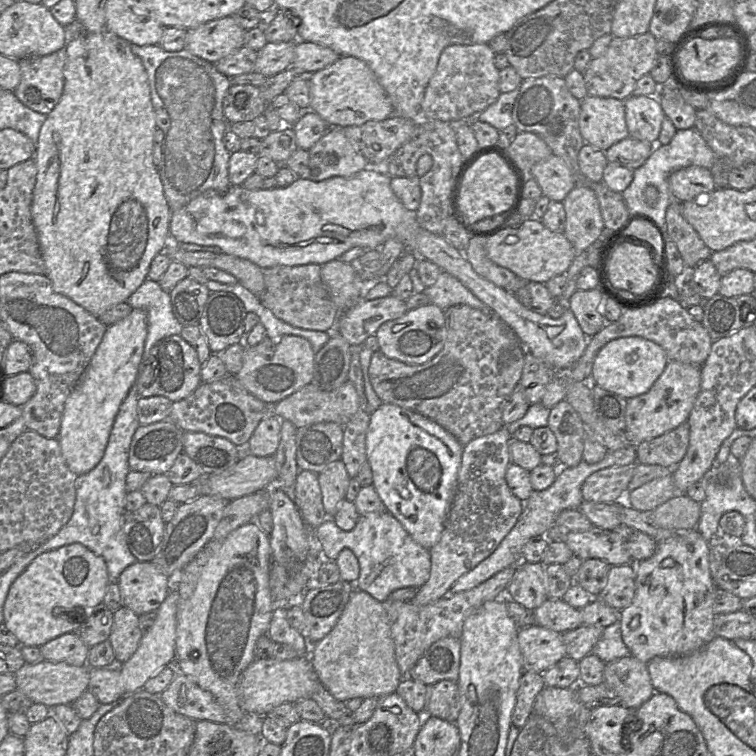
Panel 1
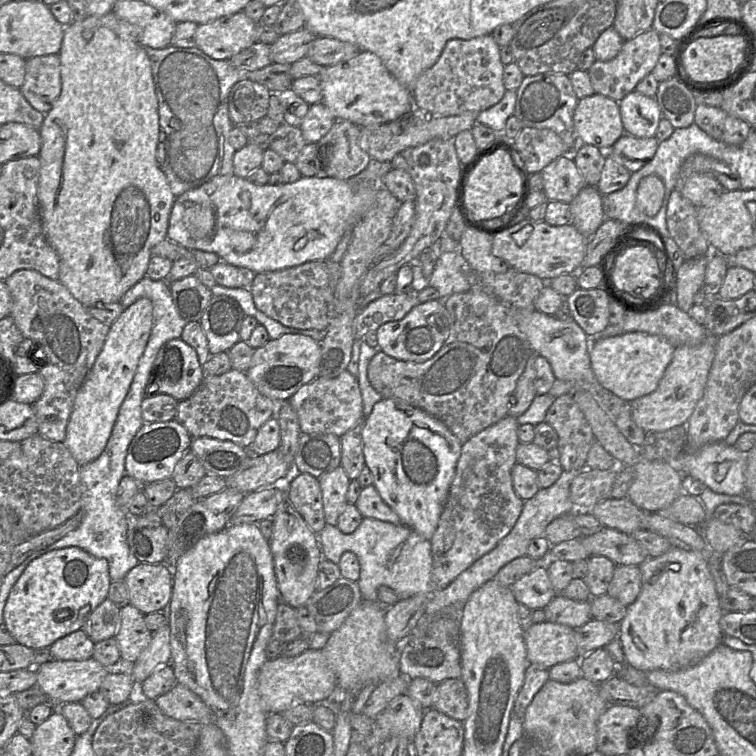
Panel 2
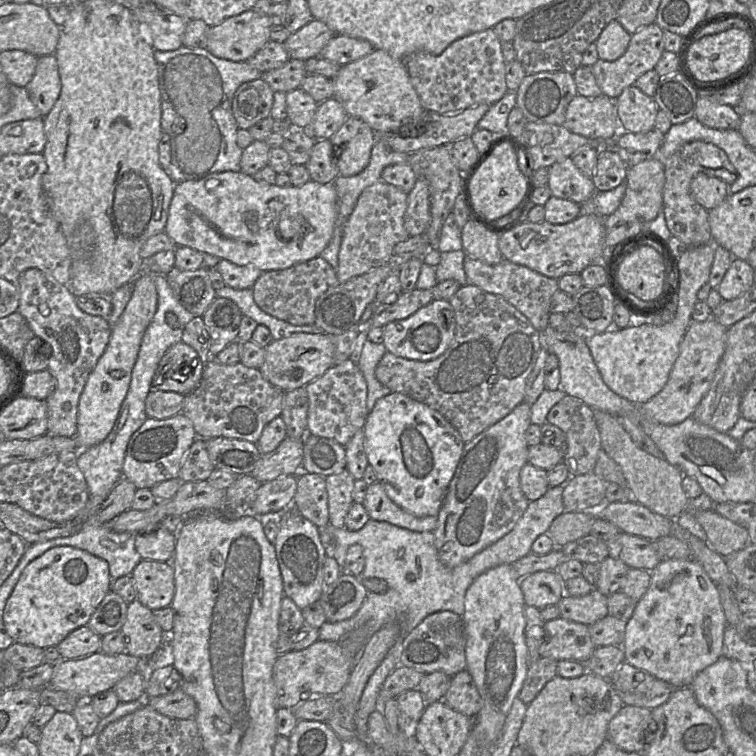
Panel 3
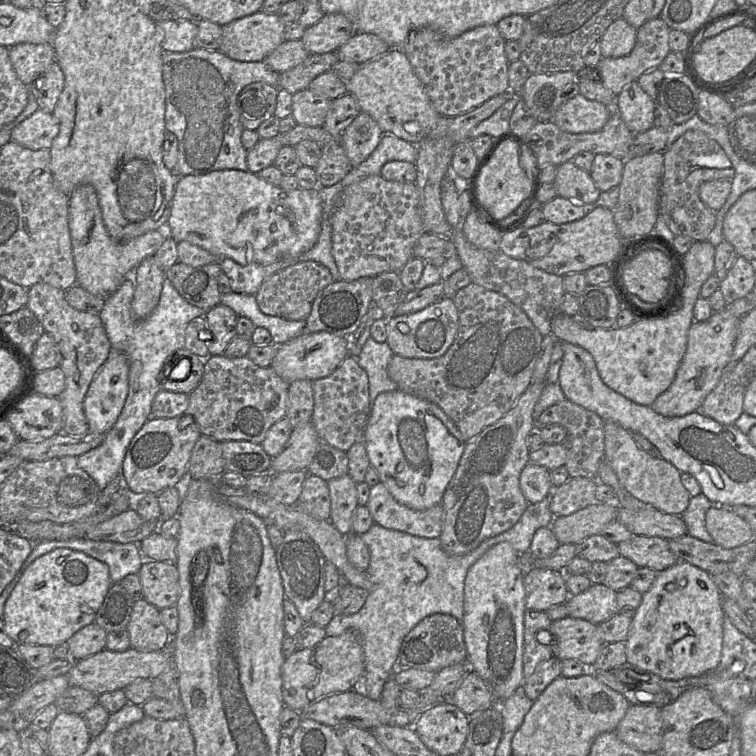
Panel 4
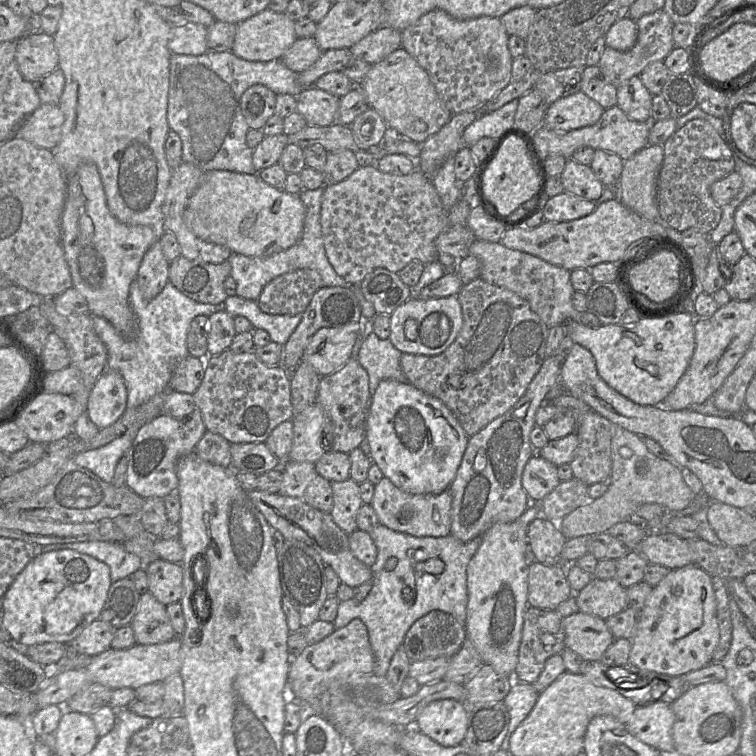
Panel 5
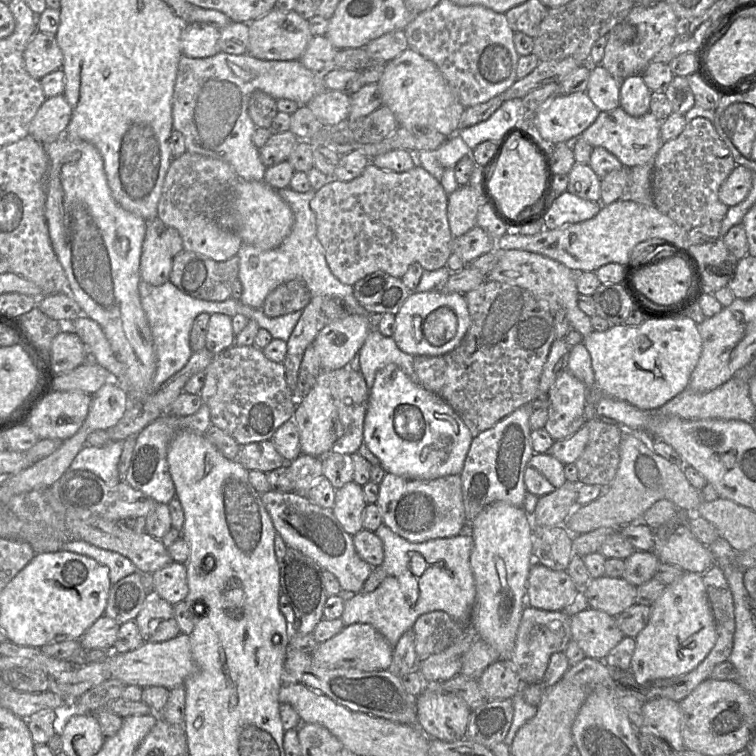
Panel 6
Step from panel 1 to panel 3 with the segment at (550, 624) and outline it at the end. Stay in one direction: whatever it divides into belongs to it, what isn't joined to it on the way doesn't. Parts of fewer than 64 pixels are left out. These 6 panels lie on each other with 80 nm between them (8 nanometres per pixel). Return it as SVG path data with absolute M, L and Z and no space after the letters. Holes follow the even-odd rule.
M593 588L584 596L564 595L556 604L560 618L587 626L608 615L607 596Z

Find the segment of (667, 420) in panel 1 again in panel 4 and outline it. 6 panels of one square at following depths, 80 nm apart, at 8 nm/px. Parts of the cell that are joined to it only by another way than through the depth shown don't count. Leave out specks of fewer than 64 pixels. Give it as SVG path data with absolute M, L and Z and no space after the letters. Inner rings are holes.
M727 309L713 312L704 321L693 321L687 334L687 348L675 379L650 407L665 417L680 417L700 410L706 396L718 384L722 371L729 363L737 337L740 318Z

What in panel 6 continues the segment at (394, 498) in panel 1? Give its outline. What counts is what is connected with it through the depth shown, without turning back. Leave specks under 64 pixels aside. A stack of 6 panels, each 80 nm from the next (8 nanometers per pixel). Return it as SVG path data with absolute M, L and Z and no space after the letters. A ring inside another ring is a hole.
M388 364L377 371L374 385L369 390L363 441L380 460L386 473L416 480L460 475L472 439L467 426L445 400L411 380L397 365Z

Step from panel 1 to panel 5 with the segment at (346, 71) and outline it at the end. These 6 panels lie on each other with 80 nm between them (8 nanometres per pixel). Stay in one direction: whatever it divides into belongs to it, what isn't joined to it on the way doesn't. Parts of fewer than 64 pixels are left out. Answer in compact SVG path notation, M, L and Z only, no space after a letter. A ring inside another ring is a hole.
M402 47L373 64L360 85L370 108L375 109L384 118L389 131L418 144L424 143L437 133L452 116L427 72Z

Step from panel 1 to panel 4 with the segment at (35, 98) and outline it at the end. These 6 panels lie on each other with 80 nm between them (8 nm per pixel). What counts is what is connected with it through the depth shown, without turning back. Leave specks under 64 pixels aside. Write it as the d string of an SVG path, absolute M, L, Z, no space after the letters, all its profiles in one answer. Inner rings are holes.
M54 61L29 87L36 97L39 109L52 113L65 84L64 73Z

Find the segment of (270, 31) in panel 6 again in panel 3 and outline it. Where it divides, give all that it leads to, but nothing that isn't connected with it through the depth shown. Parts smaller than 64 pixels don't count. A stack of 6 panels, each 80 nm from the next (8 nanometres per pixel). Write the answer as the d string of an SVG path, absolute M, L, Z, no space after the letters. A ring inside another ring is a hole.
M253 10L209 26L206 31L206 49L214 56L235 62L247 61L269 40L272 22Z

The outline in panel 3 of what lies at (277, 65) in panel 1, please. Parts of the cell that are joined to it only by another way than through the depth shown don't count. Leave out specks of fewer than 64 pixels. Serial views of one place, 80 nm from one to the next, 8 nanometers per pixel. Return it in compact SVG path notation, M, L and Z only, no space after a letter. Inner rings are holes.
M313 19L292 33L283 43L290 60L307 60L319 56L321 50L335 35L325 23Z

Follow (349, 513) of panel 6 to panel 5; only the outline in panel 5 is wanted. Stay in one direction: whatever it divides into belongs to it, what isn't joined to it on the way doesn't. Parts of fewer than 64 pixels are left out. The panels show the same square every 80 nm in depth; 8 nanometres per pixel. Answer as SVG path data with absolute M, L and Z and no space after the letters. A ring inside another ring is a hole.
M351 478L341 482L331 482L333 507L330 512L334 522L348 535L358 529L356 516L363 501L359 484Z

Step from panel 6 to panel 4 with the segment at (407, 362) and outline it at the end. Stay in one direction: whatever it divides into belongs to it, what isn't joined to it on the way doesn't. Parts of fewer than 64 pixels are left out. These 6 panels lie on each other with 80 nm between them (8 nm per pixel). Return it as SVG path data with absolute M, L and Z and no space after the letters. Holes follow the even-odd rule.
M370 336L356 358L368 375L370 411L380 393L398 390L397 384L387 374L387 366L393 355L387 342L378 343Z

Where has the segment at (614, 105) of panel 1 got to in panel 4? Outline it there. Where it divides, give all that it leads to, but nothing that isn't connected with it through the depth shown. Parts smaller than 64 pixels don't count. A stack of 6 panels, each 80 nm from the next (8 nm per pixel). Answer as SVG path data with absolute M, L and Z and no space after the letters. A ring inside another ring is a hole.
M579 93L558 108L552 122L569 133L597 132L609 120L612 108Z

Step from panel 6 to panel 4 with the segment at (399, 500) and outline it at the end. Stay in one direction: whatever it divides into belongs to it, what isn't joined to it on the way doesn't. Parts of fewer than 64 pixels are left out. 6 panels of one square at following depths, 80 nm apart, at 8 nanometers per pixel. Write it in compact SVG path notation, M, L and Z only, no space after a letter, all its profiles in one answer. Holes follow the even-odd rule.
M379 482L371 487L367 508L374 523L422 538L439 538L444 521L441 504L427 510L414 510L397 502L387 487Z

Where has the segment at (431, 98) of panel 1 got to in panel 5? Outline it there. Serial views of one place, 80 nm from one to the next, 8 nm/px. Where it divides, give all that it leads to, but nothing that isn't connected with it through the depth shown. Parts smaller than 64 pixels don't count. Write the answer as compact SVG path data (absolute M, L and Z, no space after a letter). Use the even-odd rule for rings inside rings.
M434 9L401 34L401 47L427 72L452 115L475 110L512 80L513 57L508 48L509 35L500 18L481 16L460 20L443 10Z

